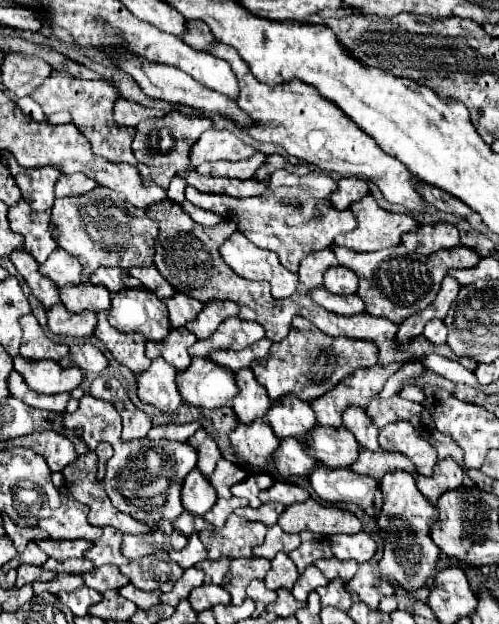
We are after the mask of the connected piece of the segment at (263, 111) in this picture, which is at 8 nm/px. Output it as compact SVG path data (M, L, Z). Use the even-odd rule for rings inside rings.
M214 42L206 52L226 60L234 70L240 86L238 98L234 98L234 102L254 122L252 130L246 130L254 140L280 144L290 156L296 156L322 170L336 172L340 176L362 174L364 178L370 178L380 188L384 198L392 204L402 204L412 210L426 208L424 198L414 190L416 176L408 172L402 162L382 152L380 146L364 130L354 126L354 122L334 102L322 98L312 86L304 84L302 80L290 80L286 86L266 86L260 84L254 74L250 74L246 62L242 62L240 54L234 48Z

